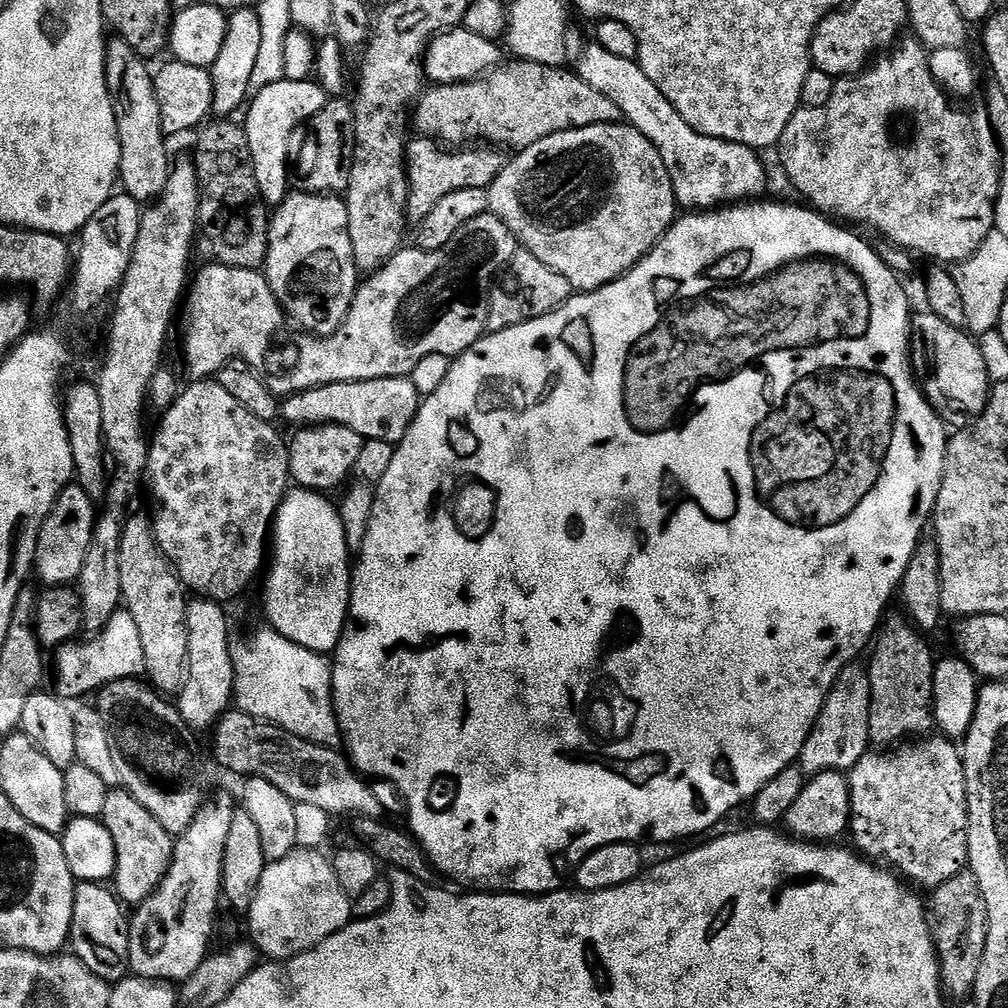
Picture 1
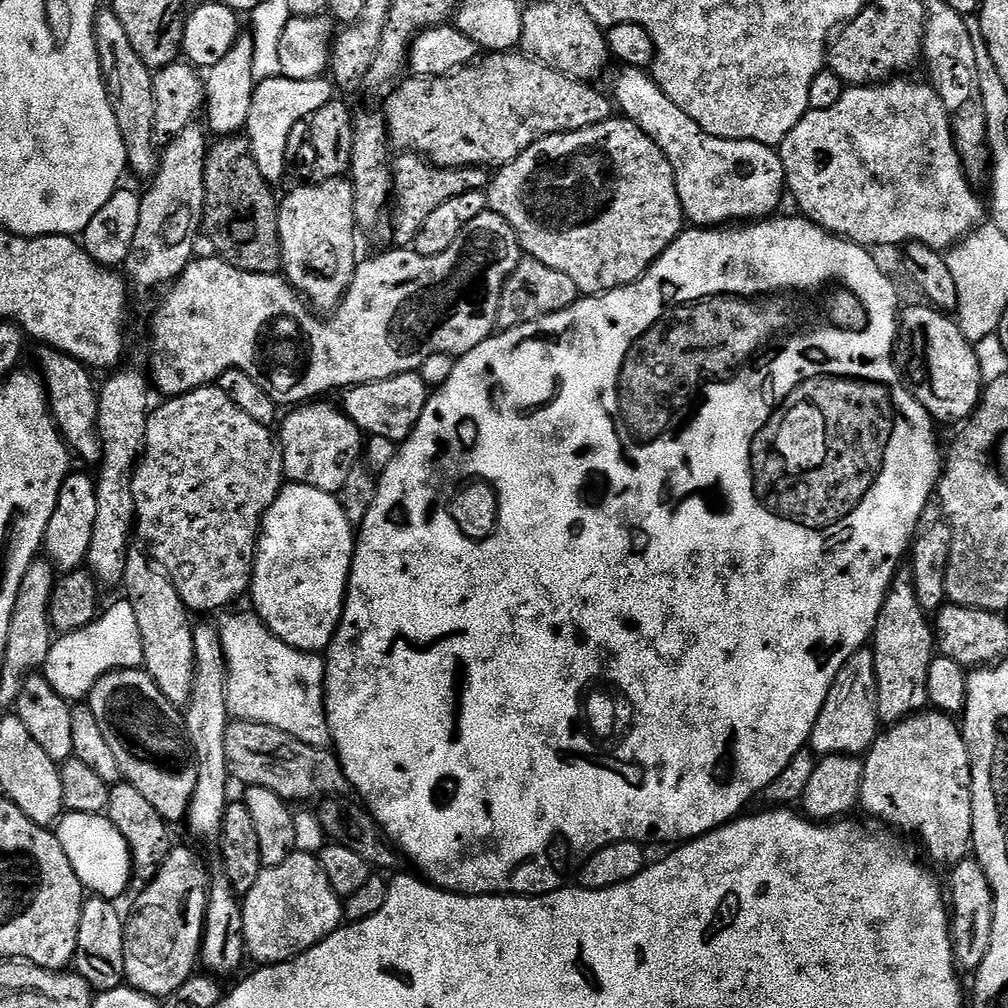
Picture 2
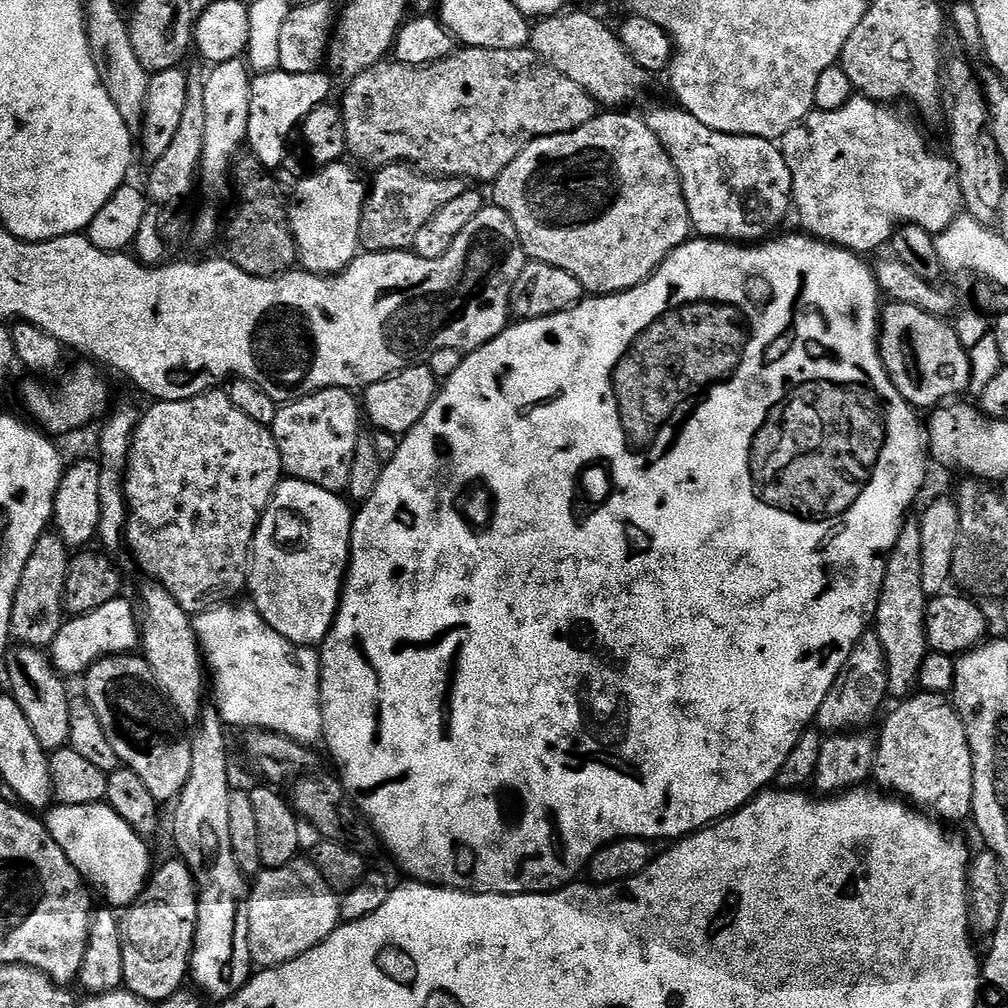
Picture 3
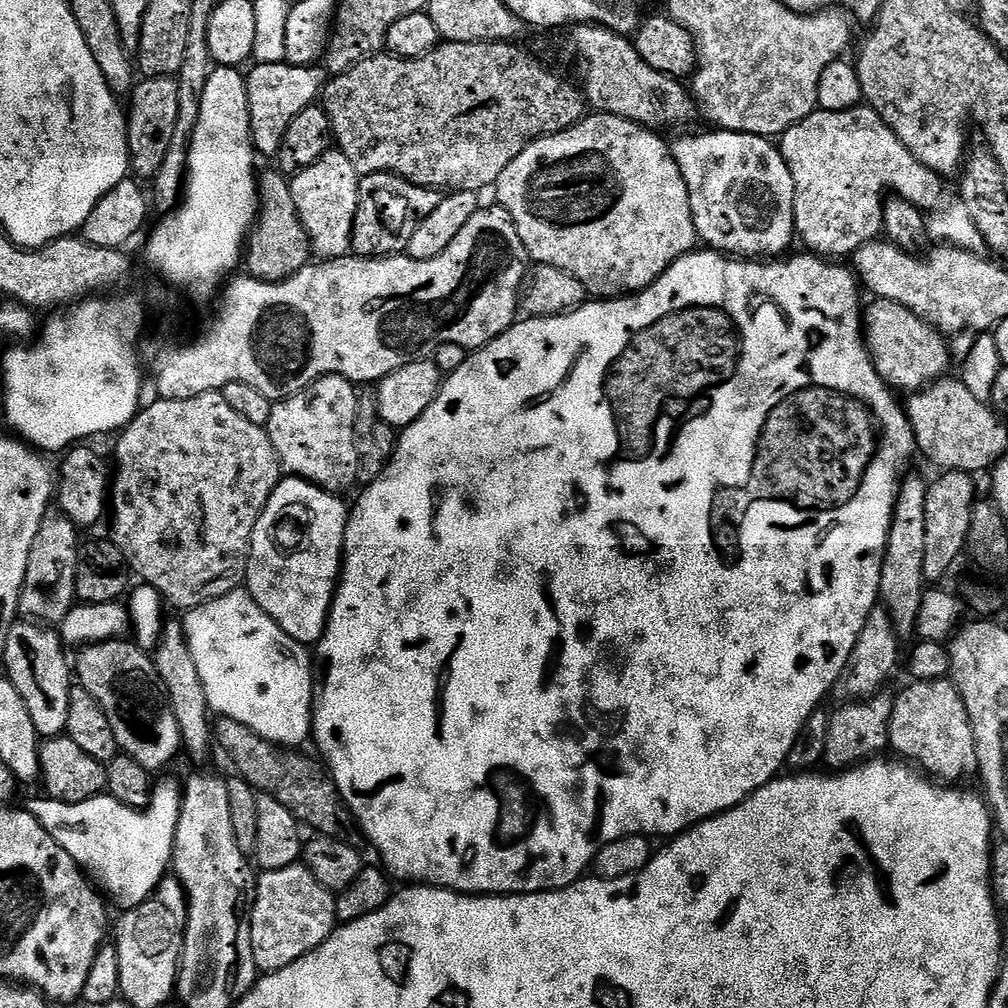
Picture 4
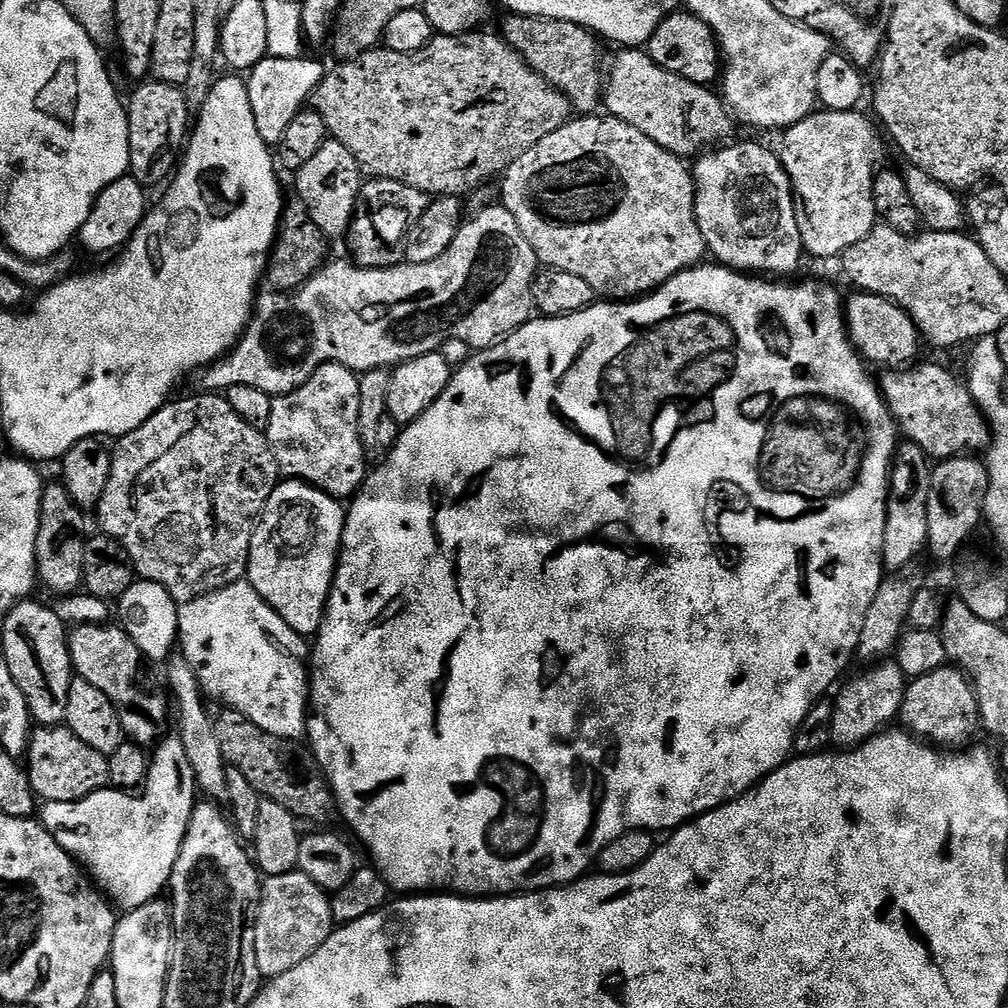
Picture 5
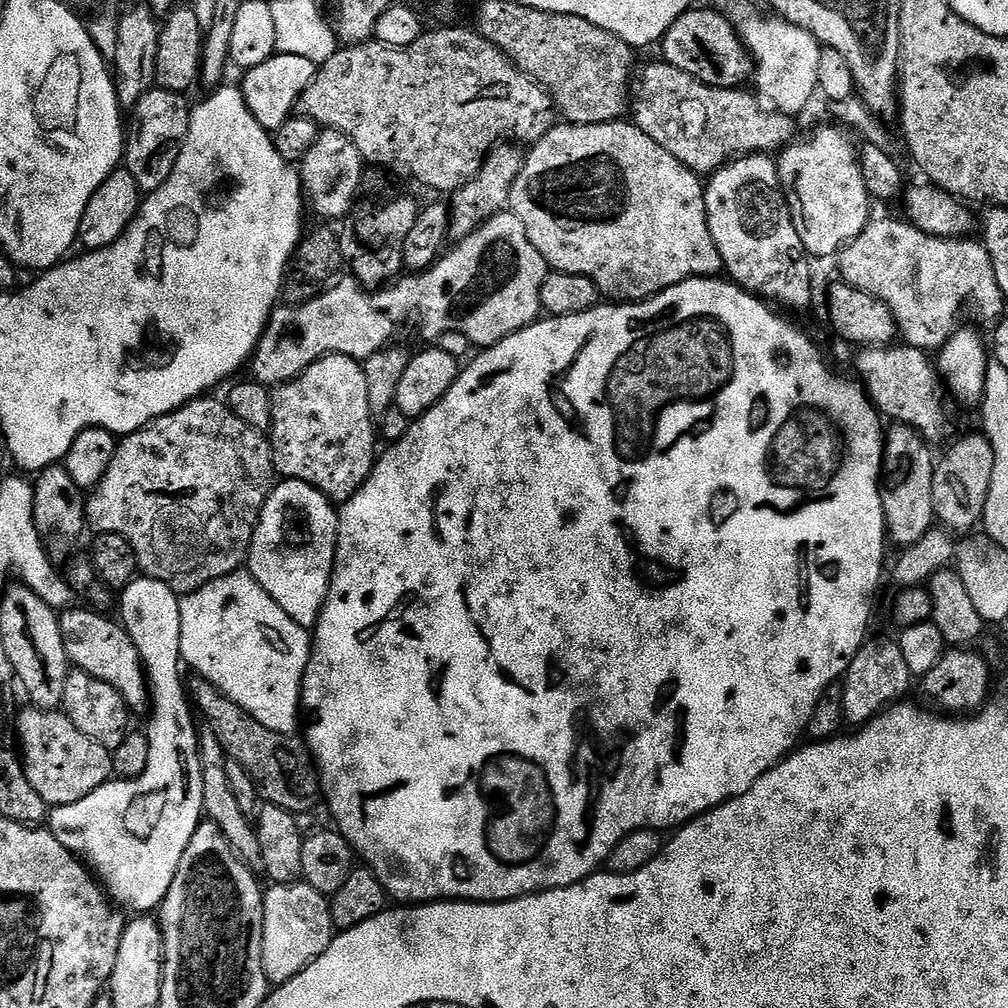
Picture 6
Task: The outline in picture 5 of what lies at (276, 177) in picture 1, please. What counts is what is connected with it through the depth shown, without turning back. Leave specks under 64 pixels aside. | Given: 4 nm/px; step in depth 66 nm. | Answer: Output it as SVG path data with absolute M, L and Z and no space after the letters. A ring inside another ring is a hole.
M268 56L247 73L246 83L250 110L254 110L254 126L258 126L258 134L262 134L266 143L270 146L279 145L282 134L286 134L286 129L290 126L290 121L299 112L305 111L314 90L322 82L325 71L325 65L320 65L316 60Z

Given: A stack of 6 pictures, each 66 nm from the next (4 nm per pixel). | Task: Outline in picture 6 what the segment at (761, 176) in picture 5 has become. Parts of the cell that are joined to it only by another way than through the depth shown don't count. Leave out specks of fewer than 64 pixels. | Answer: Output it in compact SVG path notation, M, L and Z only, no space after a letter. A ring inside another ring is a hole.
M771 155L729 160L707 177L704 201L710 238L714 238L718 254L722 254L727 279L781 309L811 306L813 261L802 246Z

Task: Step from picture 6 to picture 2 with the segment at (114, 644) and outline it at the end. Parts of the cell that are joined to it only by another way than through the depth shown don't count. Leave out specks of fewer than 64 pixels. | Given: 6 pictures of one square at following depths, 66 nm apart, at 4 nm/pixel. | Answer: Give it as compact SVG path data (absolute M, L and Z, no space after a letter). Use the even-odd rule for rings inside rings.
M143 667L114 670L98 678L86 702L94 710L114 758L118 758L121 777L142 793L163 820L183 821L194 786L198 786L198 770L181 709L164 697Z

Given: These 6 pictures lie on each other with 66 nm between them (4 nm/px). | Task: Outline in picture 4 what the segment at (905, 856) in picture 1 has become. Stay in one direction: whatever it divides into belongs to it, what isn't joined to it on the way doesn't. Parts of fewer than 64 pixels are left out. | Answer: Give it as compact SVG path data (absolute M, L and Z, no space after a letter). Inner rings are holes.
M951 679L912 680L899 693L895 693L892 701L892 717L888 731L888 743L897 757L919 766L929 777L940 782L960 782L963 776L977 771L976 739L970 726L970 714L966 710L966 702L958 694Z

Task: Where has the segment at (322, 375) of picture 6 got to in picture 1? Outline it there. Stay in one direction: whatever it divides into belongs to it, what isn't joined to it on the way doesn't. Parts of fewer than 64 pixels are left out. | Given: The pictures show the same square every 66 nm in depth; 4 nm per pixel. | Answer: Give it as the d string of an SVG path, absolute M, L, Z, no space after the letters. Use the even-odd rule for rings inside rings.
M313 424L301 427L297 432L300 433L293 440L287 441L288 475L299 487L328 494L331 488L339 489L345 483L343 480L355 473L358 454L362 454L365 441L354 434L354 430L341 424Z

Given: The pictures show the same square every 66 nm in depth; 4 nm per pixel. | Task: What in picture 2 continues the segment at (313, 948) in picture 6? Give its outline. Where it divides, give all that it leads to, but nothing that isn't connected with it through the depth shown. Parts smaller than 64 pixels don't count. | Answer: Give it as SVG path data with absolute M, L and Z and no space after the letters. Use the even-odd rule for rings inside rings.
M295 851L290 858L286 858L286 862L282 862L273 868L263 867L258 874L258 882L254 882L253 888L250 889L242 898L242 930L244 931L244 946L249 957L252 956L260 966L270 964L287 964L289 960L293 960L295 956L301 956L306 950L310 950L318 942L322 942L337 928L341 927L344 920L344 910L342 907L341 897L337 896L336 891L330 886L330 878L326 878L326 870L322 870L319 859L311 852Z

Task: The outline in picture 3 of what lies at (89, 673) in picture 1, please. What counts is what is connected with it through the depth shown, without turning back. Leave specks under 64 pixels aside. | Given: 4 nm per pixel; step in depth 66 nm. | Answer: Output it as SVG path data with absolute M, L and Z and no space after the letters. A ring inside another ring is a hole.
M117 598L105 605L90 610L84 616L72 616L65 619L58 630L56 640L50 652L54 657L56 671L65 678L83 677L94 662L107 656L127 656L137 651L142 640L142 628L138 623L138 612L132 604L124 598ZM133 608L133 609L132 609Z

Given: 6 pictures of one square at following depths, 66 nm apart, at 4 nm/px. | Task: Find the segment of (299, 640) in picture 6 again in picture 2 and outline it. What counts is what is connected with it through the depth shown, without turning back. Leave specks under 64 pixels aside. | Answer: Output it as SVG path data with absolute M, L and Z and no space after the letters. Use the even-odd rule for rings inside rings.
M236 612L218 624L228 667L229 717L274 726L310 746L331 745L332 732L324 713L324 660L317 653L286 646L259 616L248 612Z

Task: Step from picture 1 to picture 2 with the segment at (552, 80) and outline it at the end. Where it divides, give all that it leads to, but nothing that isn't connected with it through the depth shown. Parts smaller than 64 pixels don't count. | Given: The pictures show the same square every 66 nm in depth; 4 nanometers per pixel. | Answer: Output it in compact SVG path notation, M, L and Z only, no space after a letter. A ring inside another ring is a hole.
M523 51L488 52L479 57L475 66L459 68L449 76L409 75L401 79L387 93L388 101L382 107L382 115L388 121L388 139L393 149L417 152L439 168L499 170L542 138L598 126L613 119L613 101L592 87L596 86L570 78L524 55Z

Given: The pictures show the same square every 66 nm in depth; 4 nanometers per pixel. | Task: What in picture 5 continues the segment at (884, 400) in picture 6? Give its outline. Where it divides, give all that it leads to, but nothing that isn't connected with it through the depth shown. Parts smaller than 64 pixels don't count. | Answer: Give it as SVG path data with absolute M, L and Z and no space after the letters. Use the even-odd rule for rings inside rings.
M919 364L888 370L879 377L880 394L896 419L897 429L936 462L983 453L990 444L990 429L967 383L959 384L955 374L940 364Z

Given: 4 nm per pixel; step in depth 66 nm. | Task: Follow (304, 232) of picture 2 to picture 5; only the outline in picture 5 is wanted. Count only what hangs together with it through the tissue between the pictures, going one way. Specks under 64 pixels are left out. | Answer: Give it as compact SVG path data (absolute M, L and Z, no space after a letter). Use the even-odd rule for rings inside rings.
M330 138L322 150L318 150L318 154L314 154L314 158L310 158L310 162L306 162L306 166L295 173L294 180L295 195L306 206L314 226L318 226L318 230L322 230L322 234L329 238L343 237L352 224L356 202L360 199L362 169L354 154L350 154L342 142Z

